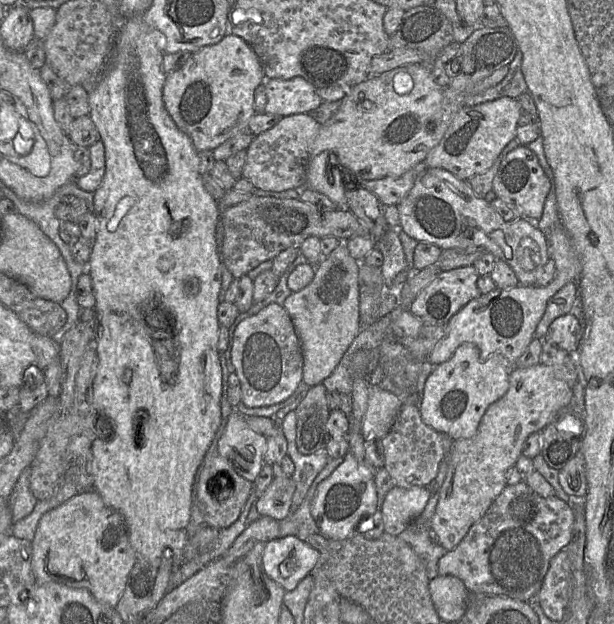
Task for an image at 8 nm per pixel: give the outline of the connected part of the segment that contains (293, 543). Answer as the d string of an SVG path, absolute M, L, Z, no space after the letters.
M288 535L266 542L263 566L269 578L285 591L293 590L315 567L320 553L297 536Z

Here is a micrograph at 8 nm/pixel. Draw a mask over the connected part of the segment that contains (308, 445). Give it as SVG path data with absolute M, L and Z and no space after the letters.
M319 384L312 387L295 409L296 446L302 455L325 449L330 436L326 429L329 418L327 390Z

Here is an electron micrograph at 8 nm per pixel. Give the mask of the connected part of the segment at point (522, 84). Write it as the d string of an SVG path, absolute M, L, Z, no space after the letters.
M518 49L508 66L508 74L500 83L479 94L467 97L464 105L475 106L505 96L516 99L521 94L528 92L528 87L522 73L522 51L520 49Z

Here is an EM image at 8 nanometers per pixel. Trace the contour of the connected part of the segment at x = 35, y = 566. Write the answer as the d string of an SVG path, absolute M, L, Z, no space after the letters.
M94 490L79 492L43 514L31 542L31 569L36 583L56 582L83 588L97 601L113 608L135 562L136 552L129 542L125 518L107 506Z

